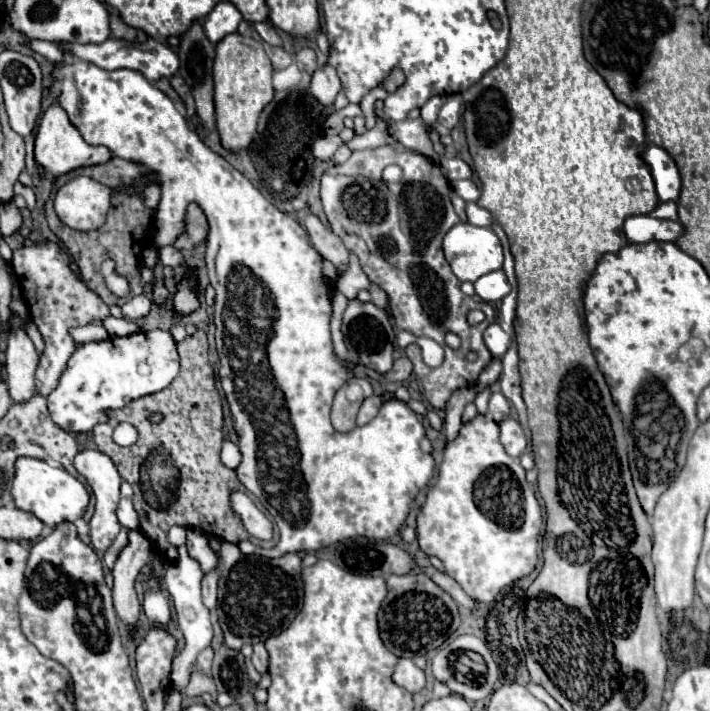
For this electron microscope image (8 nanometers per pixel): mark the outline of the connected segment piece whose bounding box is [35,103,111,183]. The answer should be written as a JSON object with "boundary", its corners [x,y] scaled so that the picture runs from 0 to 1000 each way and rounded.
{"boundary":[[[75,145],[63,156],[63,162],[58,165],[55,181],[52,181],[52,193],[49,193],[49,226],[52,226],[52,232],[61,235],[61,246],[69,257],[77,257],[80,249],[86,249],[103,238],[125,235],[125,232],[142,232],[154,224],[156,224],[154,210],[131,207],[131,204],[120,201],[114,187],[108,187],[108,181],[103,181],[103,176],[97,176],[94,159],[80,145]]]}

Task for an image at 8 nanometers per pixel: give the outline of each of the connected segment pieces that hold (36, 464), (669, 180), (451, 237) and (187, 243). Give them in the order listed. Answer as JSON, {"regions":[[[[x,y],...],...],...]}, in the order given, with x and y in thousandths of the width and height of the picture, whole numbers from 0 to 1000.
{"regions":[[[[44,643],[24,646],[21,674],[18,674],[18,702],[27,716],[46,722],[66,741],[80,741],[89,733],[106,736],[108,730],[117,727],[125,710],[125,693],[114,677],[108,677],[92,660],[72,657],[66,648],[55,648]]],[[[911,201],[911,210],[906,212],[906,224],[917,238],[917,249],[923,257],[923,271],[928,283],[954,283],[959,269],[959,249],[951,238],[951,226],[942,221],[942,215],[925,204]]],[[[644,314],[627,331],[624,356],[646,395],[672,395],[677,387],[700,381],[708,373],[708,350],[703,333],[689,319],[672,319],[663,314]]],[[[269,286],[263,294],[263,308],[261,308],[261,328],[246,339],[249,350],[275,350],[283,342],[289,342],[294,325],[292,305],[286,294],[277,286]]]]}

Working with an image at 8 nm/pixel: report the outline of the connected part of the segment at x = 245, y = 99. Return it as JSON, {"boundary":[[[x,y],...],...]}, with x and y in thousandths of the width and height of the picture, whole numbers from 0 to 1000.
{"boundary":[[[325,46],[306,60],[300,114],[303,114],[306,184],[314,207],[325,212],[339,212],[354,204],[356,187],[362,187],[362,167],[370,150],[385,139],[382,105],[385,105],[382,86],[370,63],[356,52]]]}

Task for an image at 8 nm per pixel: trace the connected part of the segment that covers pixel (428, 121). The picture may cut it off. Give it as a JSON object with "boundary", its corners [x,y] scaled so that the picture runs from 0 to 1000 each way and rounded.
{"boundary":[[[607,136],[596,150],[593,150],[593,170],[601,176],[601,181],[610,181],[610,176],[615,173],[615,159],[621,153],[621,148],[627,145],[624,136]]]}

